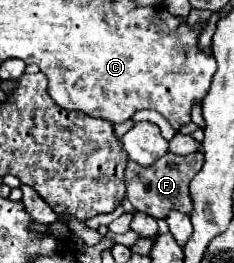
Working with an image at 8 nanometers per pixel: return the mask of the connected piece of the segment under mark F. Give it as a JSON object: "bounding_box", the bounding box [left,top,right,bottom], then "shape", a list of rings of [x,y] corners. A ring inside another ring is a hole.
{"bounding_box":[125,152,203,218],"shape":[[[167,152],[153,166],[147,166],[147,168],[137,166],[137,162],[129,160],[127,170],[125,170],[127,200],[133,204],[135,210],[147,212],[153,218],[167,218],[171,210],[179,210],[179,212],[191,216],[193,202],[191,202],[189,184],[193,180],[193,176],[201,170],[201,166],[203,166],[201,152],[193,152],[189,156],[177,156],[177,154]]]}

